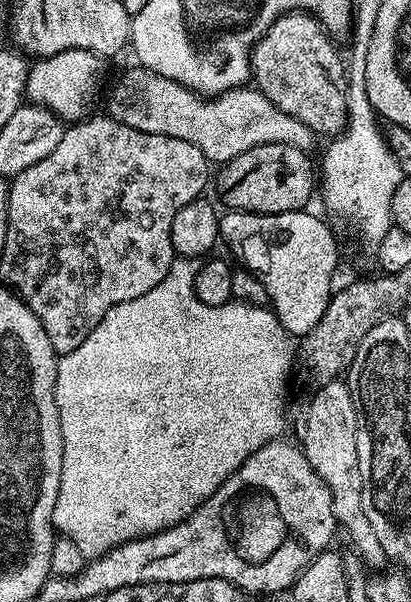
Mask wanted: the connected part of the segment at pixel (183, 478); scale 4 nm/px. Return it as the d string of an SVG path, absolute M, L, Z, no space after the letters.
M174 259L173 265L167 270L167 278L163 278L159 286L147 290L147 294L139 294L139 298L131 298L107 310L99 326L87 334L84 342L58 359L53 393L63 434L63 474L59 478L59 498L53 511L53 526L64 539L75 542L86 558L101 556L128 540L138 540L140 536L150 536L183 522L207 497L219 490L227 477L243 466L247 457L284 433L281 431L285 428L285 383L293 372L294 337L285 331L268 307L260 308L240 302L207 306L199 302L193 292L194 275L195 264L192 259Z

